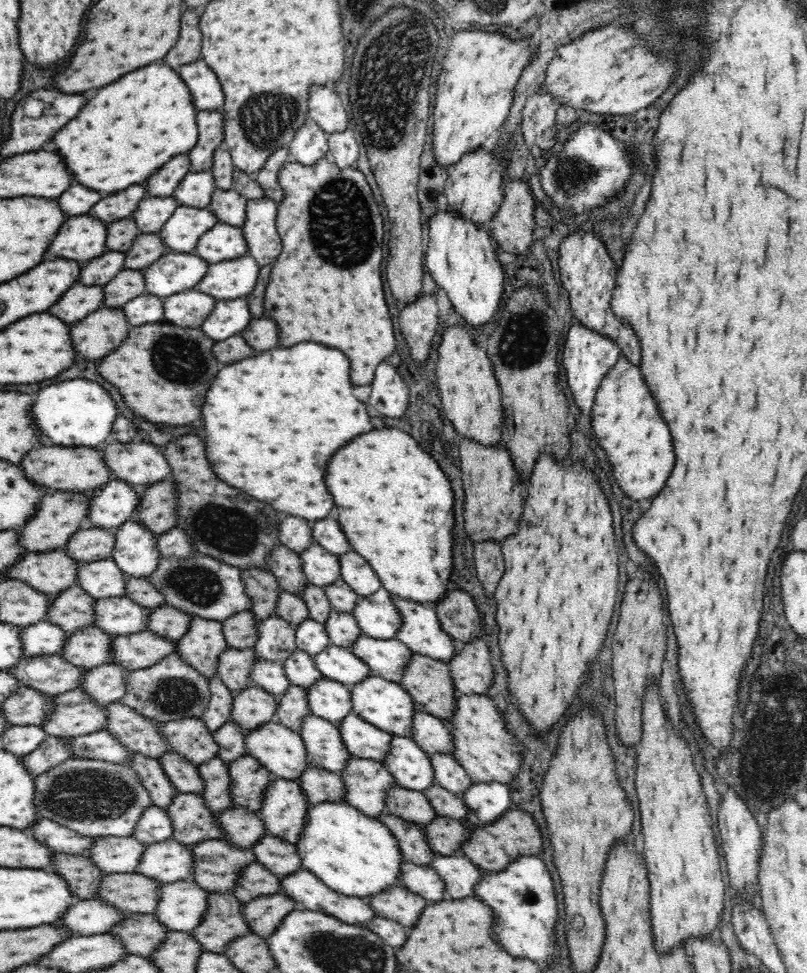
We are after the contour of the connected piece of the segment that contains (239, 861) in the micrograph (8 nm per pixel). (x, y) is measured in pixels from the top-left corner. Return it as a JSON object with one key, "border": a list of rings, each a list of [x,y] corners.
{"border":[[[225,840],[202,842],[192,848],[195,855],[192,880],[209,892],[234,892],[240,873],[257,862],[252,849],[243,850]]]}

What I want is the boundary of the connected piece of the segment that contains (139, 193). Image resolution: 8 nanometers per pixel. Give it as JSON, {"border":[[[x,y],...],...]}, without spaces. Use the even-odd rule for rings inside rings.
{"border":[[[134,184],[114,196],[104,196],[100,202],[96,202],[88,214],[100,219],[104,223],[122,220],[132,217],[137,206],[147,197],[146,186]]]}

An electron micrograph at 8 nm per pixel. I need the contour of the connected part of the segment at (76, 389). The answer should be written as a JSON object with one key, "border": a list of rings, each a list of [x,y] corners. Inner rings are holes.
{"border":[[[76,378],[40,390],[34,398],[31,416],[34,416],[34,423],[41,435],[40,442],[43,444],[96,449],[112,434],[119,414],[116,402],[100,384]]]}

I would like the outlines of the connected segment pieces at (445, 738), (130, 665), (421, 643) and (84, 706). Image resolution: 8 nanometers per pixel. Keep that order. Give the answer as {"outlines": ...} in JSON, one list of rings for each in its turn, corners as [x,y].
{"outlines":[[[[414,712],[412,739],[429,755],[447,754],[454,757],[454,737],[450,733],[450,725],[432,714]]],[[[148,631],[113,638],[112,663],[124,667],[128,672],[154,666],[164,656],[176,653],[174,641]]],[[[392,595],[392,601],[402,615],[402,626],[396,632],[396,640],[400,640],[412,652],[445,663],[454,656],[457,643],[442,629],[432,606],[395,595]]],[[[80,689],[56,694],[52,699],[54,712],[40,726],[47,736],[70,738],[106,730],[108,724],[106,709]]]]}

